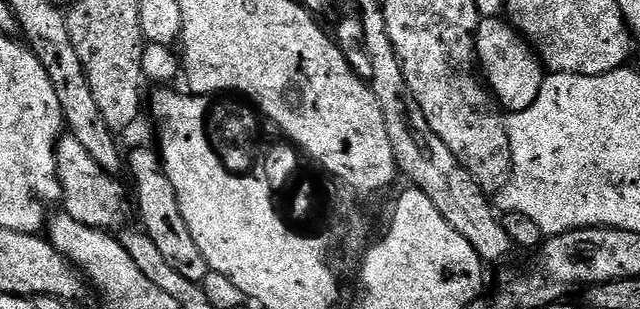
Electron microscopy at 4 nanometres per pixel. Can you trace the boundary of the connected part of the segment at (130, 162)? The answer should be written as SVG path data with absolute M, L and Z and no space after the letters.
M136 147L126 159L126 167L132 170L132 179L136 182L136 195L140 198L140 215L148 219L146 231L159 243L162 253L169 257L175 255L190 255L192 258L192 279L202 281L208 275L206 257L202 257L186 220L182 218L182 209L178 209L178 197L174 193L174 185L170 185L170 177L166 177L166 169L159 154L148 147Z

